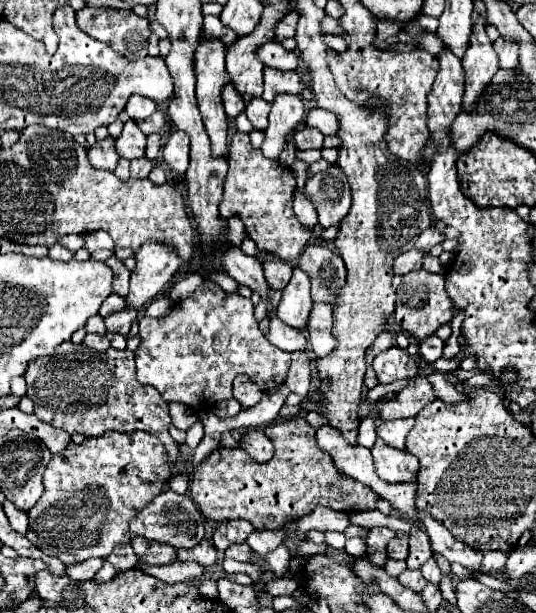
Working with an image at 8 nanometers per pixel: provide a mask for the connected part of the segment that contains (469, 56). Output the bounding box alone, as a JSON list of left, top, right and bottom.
[463,19,499,111]

